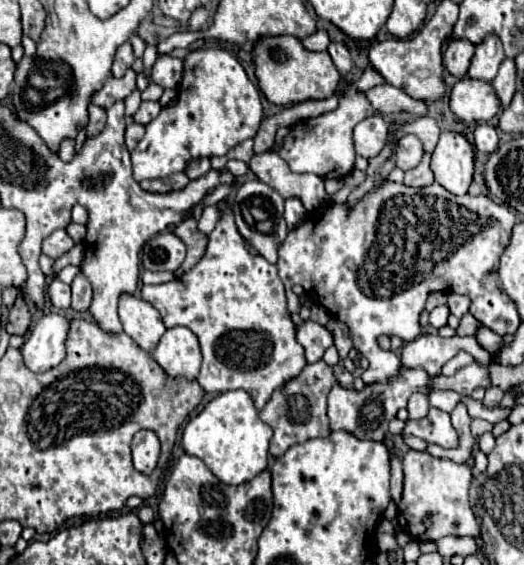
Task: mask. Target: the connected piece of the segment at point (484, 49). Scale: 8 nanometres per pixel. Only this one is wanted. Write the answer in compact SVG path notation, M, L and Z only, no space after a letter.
M486 36L482 44L476 46L476 54L470 62L468 76L482 82L492 82L498 74L500 64L504 62L504 48L498 36Z

